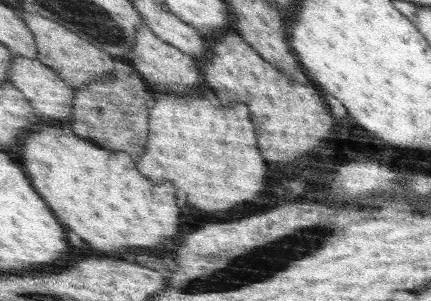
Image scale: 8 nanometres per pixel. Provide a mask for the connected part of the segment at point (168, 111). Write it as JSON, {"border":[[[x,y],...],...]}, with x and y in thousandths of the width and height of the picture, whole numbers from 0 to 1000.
{"border":[[[381,312],[381,319],[364,326],[367,332],[362,332],[362,326],[353,329],[362,346],[357,346],[353,365],[343,372],[343,379],[348,379],[348,412],[343,412],[343,425],[348,425],[348,465],[343,465],[339,505],[320,525],[316,558],[320,558],[334,585],[343,585],[353,605],[362,605],[362,611],[371,611],[371,605],[399,605],[408,625],[422,625],[422,631],[436,645],[436,671],[441,671],[450,691],[469,698],[469,704],[538,704],[538,698],[561,691],[571,671],[594,664],[599,645],[603,645],[603,631],[608,631],[613,611],[617,611],[622,551],[617,551],[617,532],[608,532],[608,512],[603,512],[603,498],[599,498],[594,432],[589,432],[589,412],[585,412],[585,399],[580,399],[575,359],[571,359],[566,346],[548,346],[548,352],[538,352],[538,359],[501,359],[497,346],[487,346],[483,329],[464,316],[399,319],[399,312]]]}

